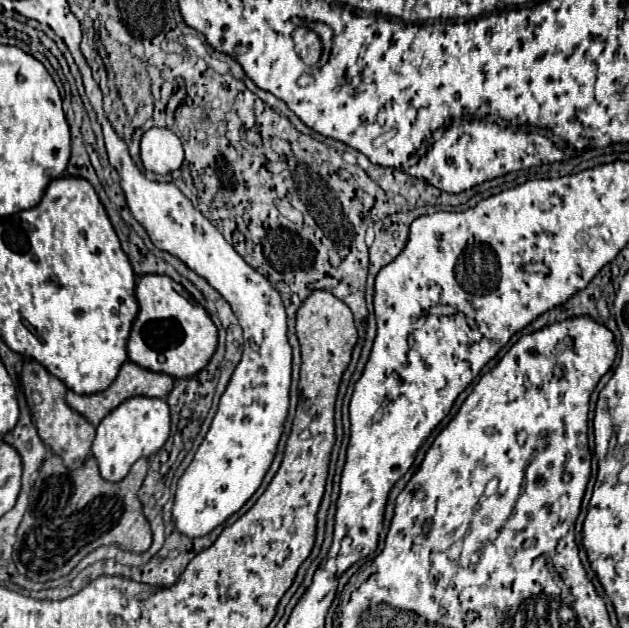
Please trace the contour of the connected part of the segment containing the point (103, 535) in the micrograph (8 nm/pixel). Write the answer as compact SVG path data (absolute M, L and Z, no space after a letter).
M50 456L38 470L30 506L16 532L14 564L18 572L32 582L48 582L70 574L84 556L100 546L116 544L128 552L146 552L152 532L138 500L146 472L148 462L140 458L122 482L106 482L94 458L88 458L78 470L66 470L58 456Z

